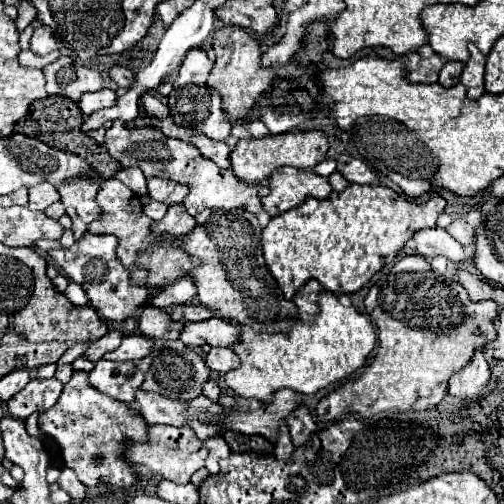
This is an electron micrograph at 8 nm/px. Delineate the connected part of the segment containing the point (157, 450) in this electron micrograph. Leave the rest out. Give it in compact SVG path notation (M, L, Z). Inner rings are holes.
M150 424L146 442L126 442L124 458L130 464L144 466L148 472L154 472L174 484L188 484L190 476L204 466L208 450L202 446L194 430L186 426L168 426L168 424Z

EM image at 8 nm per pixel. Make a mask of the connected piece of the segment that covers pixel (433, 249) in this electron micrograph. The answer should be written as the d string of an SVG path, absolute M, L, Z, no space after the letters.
M426 228L426 230L418 230L414 232L412 240L416 242L416 252L420 256L446 256L448 260L452 260L455 263L462 263L462 260L466 260L466 254L464 254L464 248L462 244L458 244L446 230L442 228Z

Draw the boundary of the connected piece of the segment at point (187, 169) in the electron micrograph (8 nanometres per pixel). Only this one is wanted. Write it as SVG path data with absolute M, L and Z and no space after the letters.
M114 120L112 128L106 130L104 142L108 154L122 164L122 168L138 166L146 178L166 178L190 188L188 194L188 212L194 216L206 208L246 208L252 214L260 212L260 196L256 184L246 184L240 178L234 178L232 170L220 170L212 160L204 158L194 144L182 140L170 140L156 126L128 128L124 120Z

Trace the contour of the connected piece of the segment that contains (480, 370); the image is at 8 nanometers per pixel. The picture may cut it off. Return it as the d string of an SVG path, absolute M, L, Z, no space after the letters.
M476 350L474 356L470 358L470 362L450 378L448 392L452 396L474 400L478 396L480 388L488 382L488 378L490 378L490 368L486 364L486 358L484 358L482 350Z

